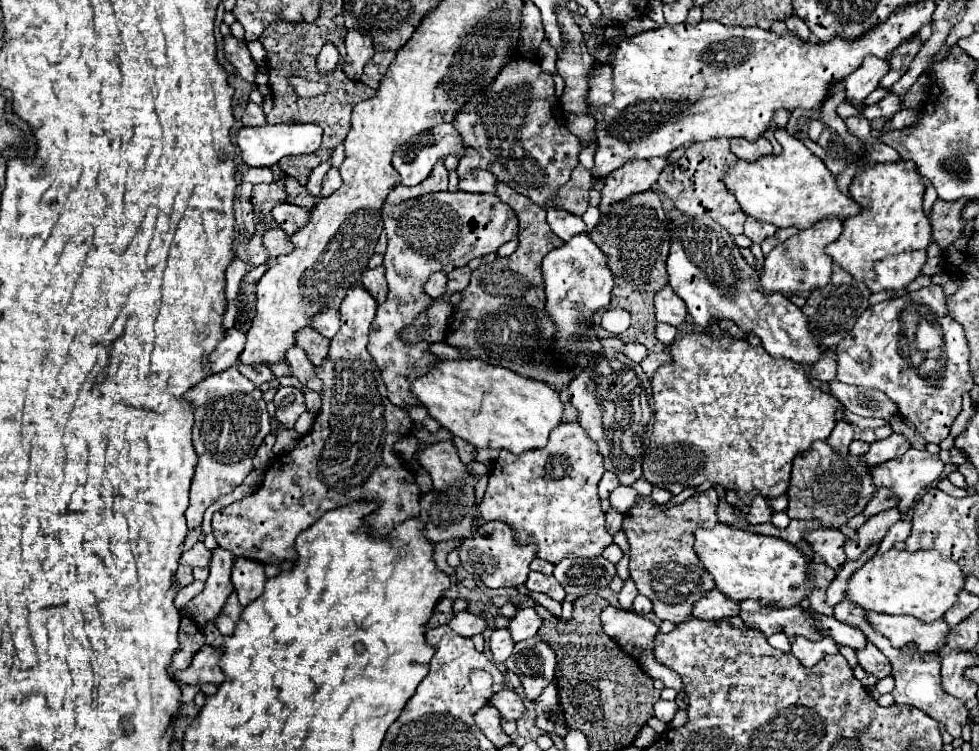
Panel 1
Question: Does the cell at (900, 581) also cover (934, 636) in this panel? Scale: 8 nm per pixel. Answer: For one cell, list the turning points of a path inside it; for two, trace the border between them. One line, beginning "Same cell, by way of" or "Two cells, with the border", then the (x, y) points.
Two cells, with the border (865, 611), (874, 611), (882, 614), (891, 615), (908, 615), (917, 618), (918, 620), (921, 620), (925, 623), (932, 623), (936, 620), (944, 619)

